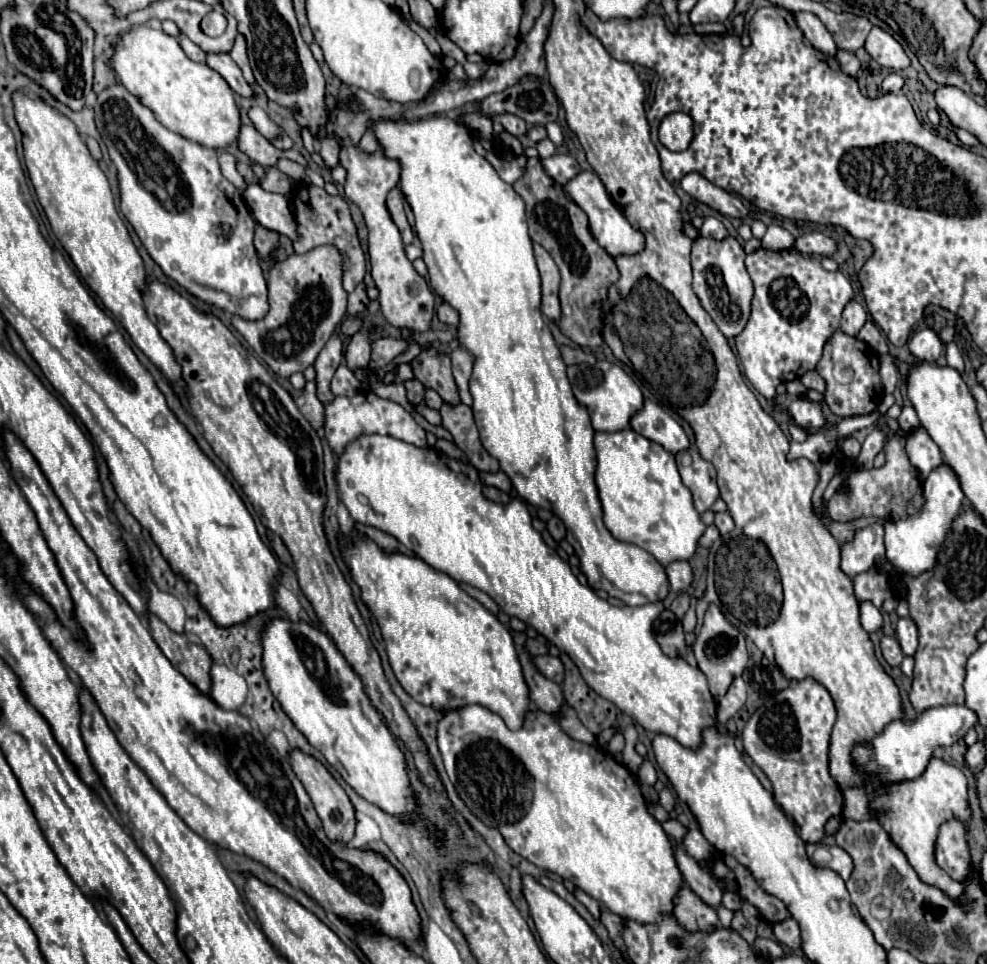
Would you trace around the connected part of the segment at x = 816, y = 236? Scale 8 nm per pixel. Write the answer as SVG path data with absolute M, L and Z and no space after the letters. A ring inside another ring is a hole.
M811 232L811 234L803 234L799 238L795 238L795 246L797 252L801 254L819 254L819 256L831 256L837 248L835 240L831 240L829 236L823 236L821 232Z

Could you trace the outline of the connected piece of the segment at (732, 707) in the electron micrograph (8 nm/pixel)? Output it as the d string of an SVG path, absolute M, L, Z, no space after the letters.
M735 678L733 684L729 686L727 694L717 700L717 724L721 724L727 734L731 734L729 728L727 728L729 718L737 710L741 710L743 704L745 704L745 682L741 678Z

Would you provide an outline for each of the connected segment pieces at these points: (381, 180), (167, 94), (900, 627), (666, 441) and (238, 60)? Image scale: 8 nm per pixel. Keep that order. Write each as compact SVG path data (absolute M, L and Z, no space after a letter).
M343 146L339 154L341 166L347 170L347 182L345 182L345 196L359 206L363 212L365 224L369 228L369 260L371 260L371 276L379 290L379 302L381 312L389 320L389 324L397 328L413 328L413 330L429 330L431 318L433 318L433 304L435 294L431 286L425 282L423 276L415 272L411 262L405 256L401 234L397 226L391 222L391 216L387 214L385 198L391 188L399 182L399 164L391 162L389 158L383 158L383 152L365 154L357 146Z
M137 24L119 34L109 66L117 82L137 96L165 128L207 148L223 148L237 140L241 122L231 88L207 64L189 60L177 38L147 24Z
M901 618L897 624L897 640L905 656L913 656L917 650L917 628L911 618Z
M645 400L643 408L631 416L631 428L647 440L661 444L667 452L677 454L689 446L689 438L681 424L673 420L661 404Z
M239 34L235 38L235 46L231 48L229 56L235 60L235 64L241 68L243 72L243 78L249 82L249 86L255 84L255 78L253 78L253 72L251 72L251 66L249 66L249 60L247 60L247 50L245 50L245 38Z

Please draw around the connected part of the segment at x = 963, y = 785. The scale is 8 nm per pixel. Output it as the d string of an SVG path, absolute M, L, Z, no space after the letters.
M931 758L927 770L923 772L923 778L917 778L915 782L901 782L899 786L889 786L877 792L877 798L871 806L877 812L879 824L905 852L909 864L925 884L943 890L949 898L963 894L965 882L951 882L951 878L947 878L947 874L943 874L943 870L935 866L935 834L941 822L945 822L947 818L969 820L971 816L967 802L967 778L959 768L949 766L939 758Z

